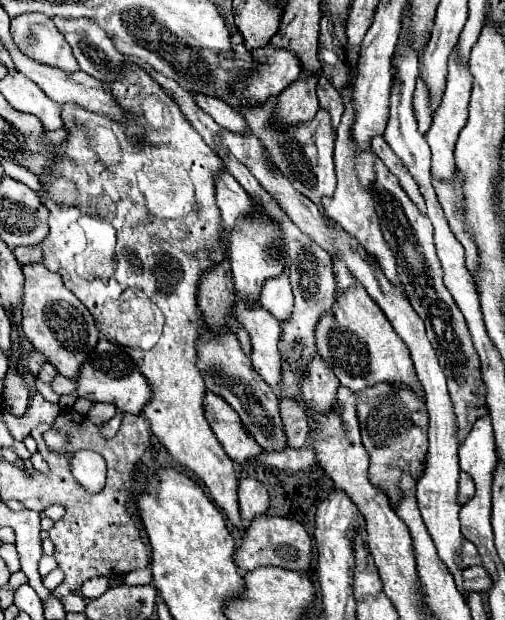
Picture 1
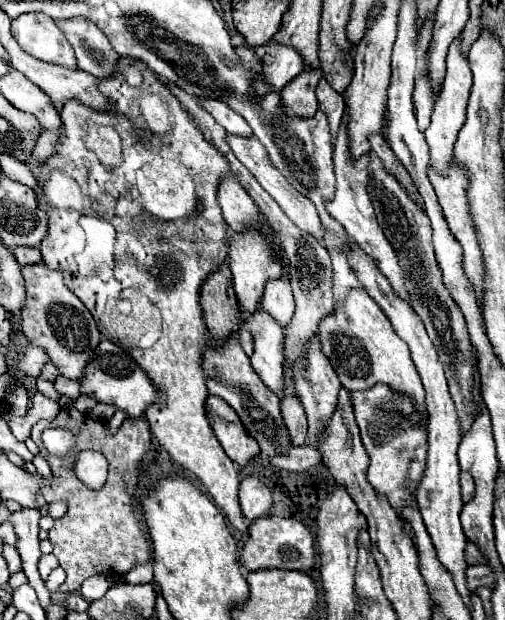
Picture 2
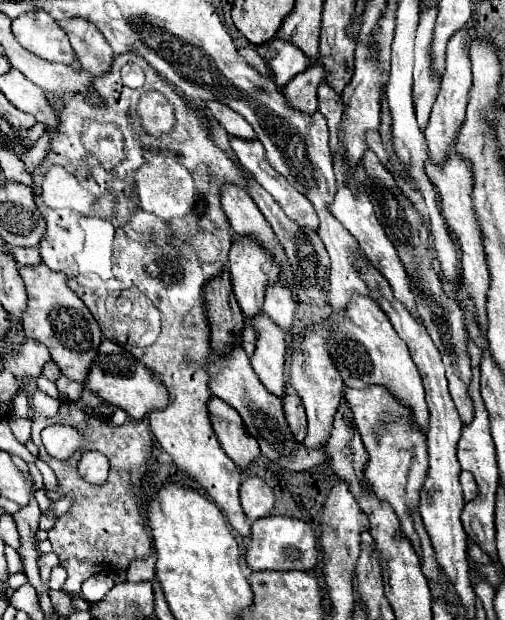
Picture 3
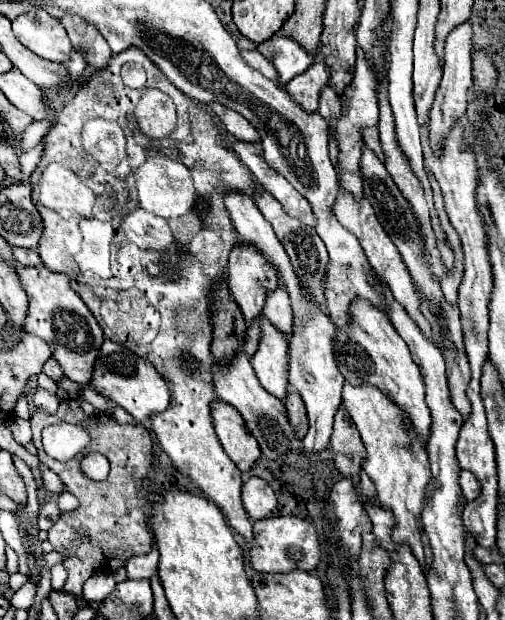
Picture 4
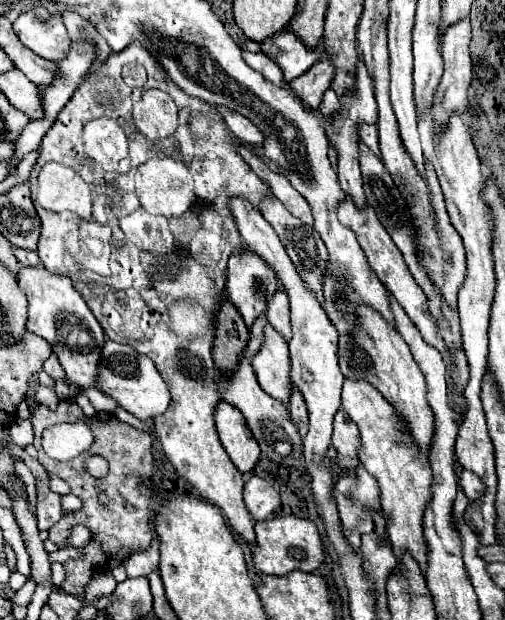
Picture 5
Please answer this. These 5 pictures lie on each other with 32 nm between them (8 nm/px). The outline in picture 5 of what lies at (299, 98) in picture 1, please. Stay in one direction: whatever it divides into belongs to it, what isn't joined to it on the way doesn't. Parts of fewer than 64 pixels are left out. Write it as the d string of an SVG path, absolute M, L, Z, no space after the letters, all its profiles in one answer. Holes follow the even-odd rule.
M328 58L318 60L308 72L304 72L300 78L290 82L290 88L296 92L296 96L308 106L318 108L322 104L324 92L330 88L334 80L334 64Z

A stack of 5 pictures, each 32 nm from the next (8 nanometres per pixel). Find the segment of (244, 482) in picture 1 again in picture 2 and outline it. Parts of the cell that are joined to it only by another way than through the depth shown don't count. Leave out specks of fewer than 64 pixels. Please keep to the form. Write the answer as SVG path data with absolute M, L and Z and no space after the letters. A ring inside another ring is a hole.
M244 478L240 484L240 504L248 520L268 516L272 508L272 492L260 478Z

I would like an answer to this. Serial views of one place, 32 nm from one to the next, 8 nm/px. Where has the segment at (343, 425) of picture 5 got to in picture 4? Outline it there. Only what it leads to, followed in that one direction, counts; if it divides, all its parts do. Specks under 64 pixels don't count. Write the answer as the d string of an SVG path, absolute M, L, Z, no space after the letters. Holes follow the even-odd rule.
M340 406L334 416L334 432L330 440L330 448L334 450L334 464L344 474L354 478L358 482L358 472L364 458L364 446L358 434L356 424L352 424L352 418L344 408Z

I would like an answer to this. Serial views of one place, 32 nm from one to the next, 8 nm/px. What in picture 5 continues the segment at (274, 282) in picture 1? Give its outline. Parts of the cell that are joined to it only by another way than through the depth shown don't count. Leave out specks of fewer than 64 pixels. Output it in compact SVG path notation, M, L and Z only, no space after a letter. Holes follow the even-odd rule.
M278 290L272 296L272 300L268 304L268 310L266 310L266 318L272 324L272 328L282 334L282 338L286 342L292 338L292 332L290 332L290 306L288 306L286 292Z

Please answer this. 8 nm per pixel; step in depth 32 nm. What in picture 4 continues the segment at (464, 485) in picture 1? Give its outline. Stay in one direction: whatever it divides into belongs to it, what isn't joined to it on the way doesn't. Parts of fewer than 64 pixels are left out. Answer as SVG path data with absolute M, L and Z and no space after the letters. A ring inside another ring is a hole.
M468 470L460 472L460 486L462 486L462 494L468 502L476 500L480 496L480 482L472 472L468 472Z

